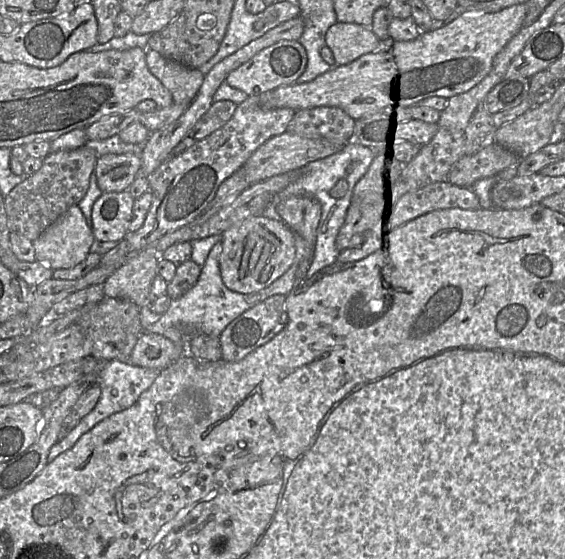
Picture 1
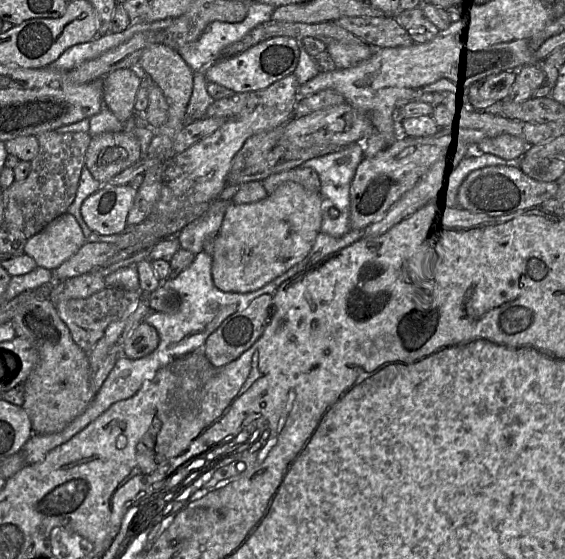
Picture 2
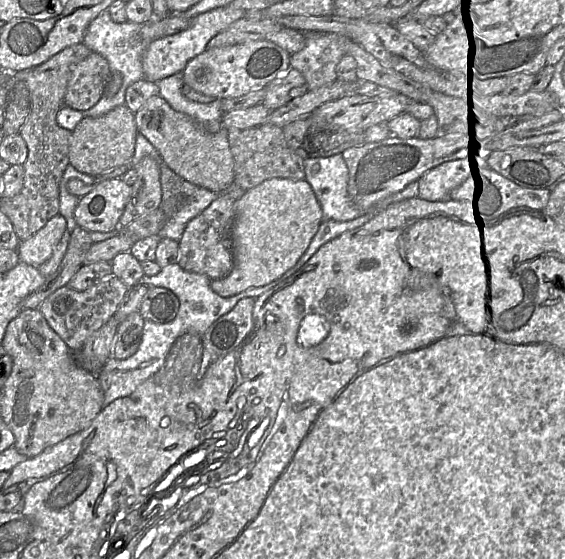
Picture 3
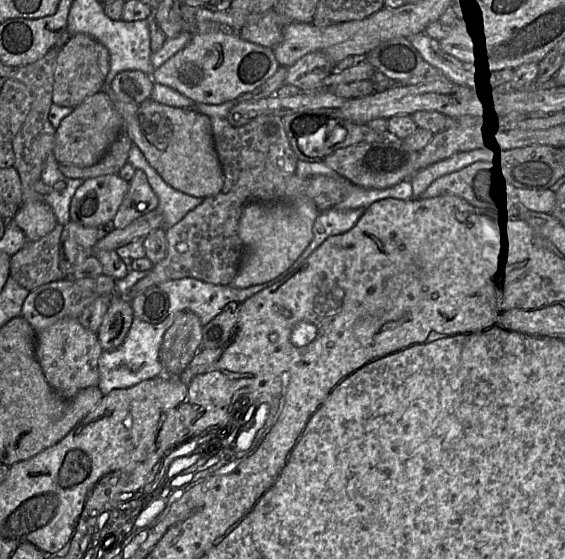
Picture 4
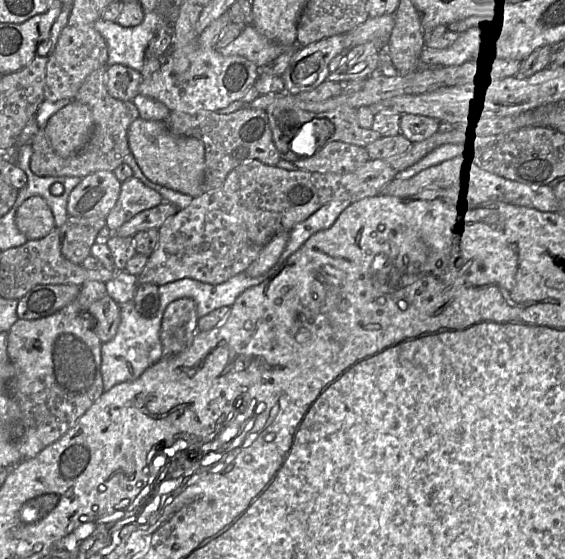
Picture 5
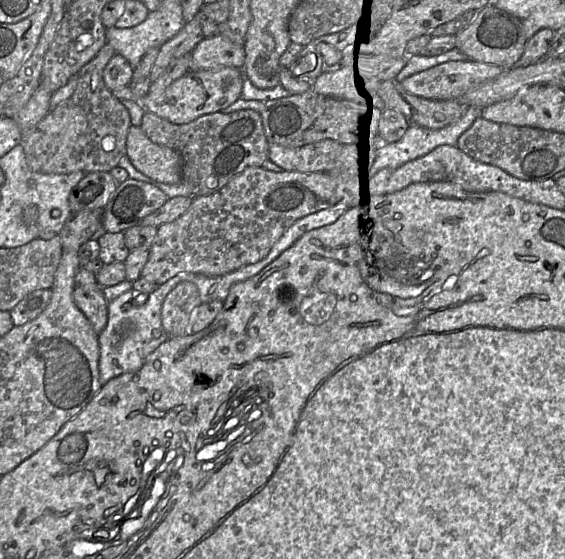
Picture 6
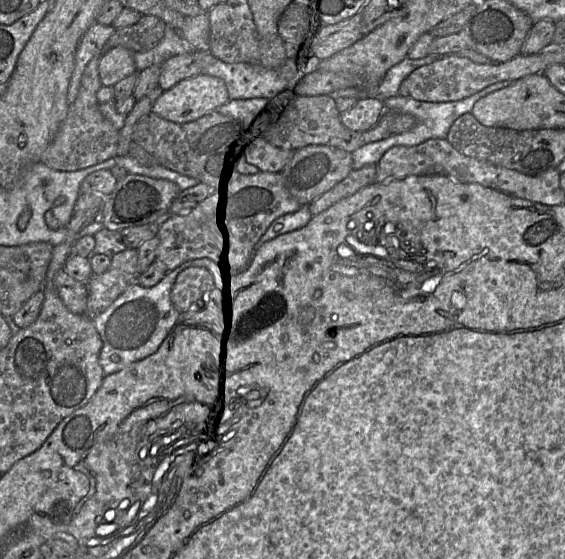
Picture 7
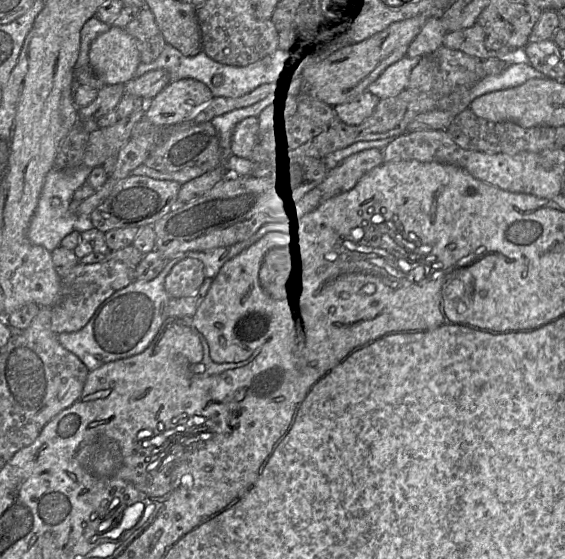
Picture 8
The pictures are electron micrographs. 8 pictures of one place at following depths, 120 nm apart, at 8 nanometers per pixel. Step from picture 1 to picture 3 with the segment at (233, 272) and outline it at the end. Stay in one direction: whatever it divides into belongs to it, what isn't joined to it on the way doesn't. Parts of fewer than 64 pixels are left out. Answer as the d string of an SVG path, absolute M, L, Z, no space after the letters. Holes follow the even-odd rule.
M272 178L246 190L245 194L234 202L233 268L225 278L211 280L210 287L221 297L230 297L279 279L305 253L322 221L321 205L307 180Z

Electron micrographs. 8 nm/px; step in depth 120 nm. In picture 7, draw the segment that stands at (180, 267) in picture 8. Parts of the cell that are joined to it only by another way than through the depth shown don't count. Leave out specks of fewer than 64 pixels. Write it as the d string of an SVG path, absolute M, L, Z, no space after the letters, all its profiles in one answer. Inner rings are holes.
M189 267L181 271L171 288L170 299L179 314L196 306L209 286L207 272L200 267Z

